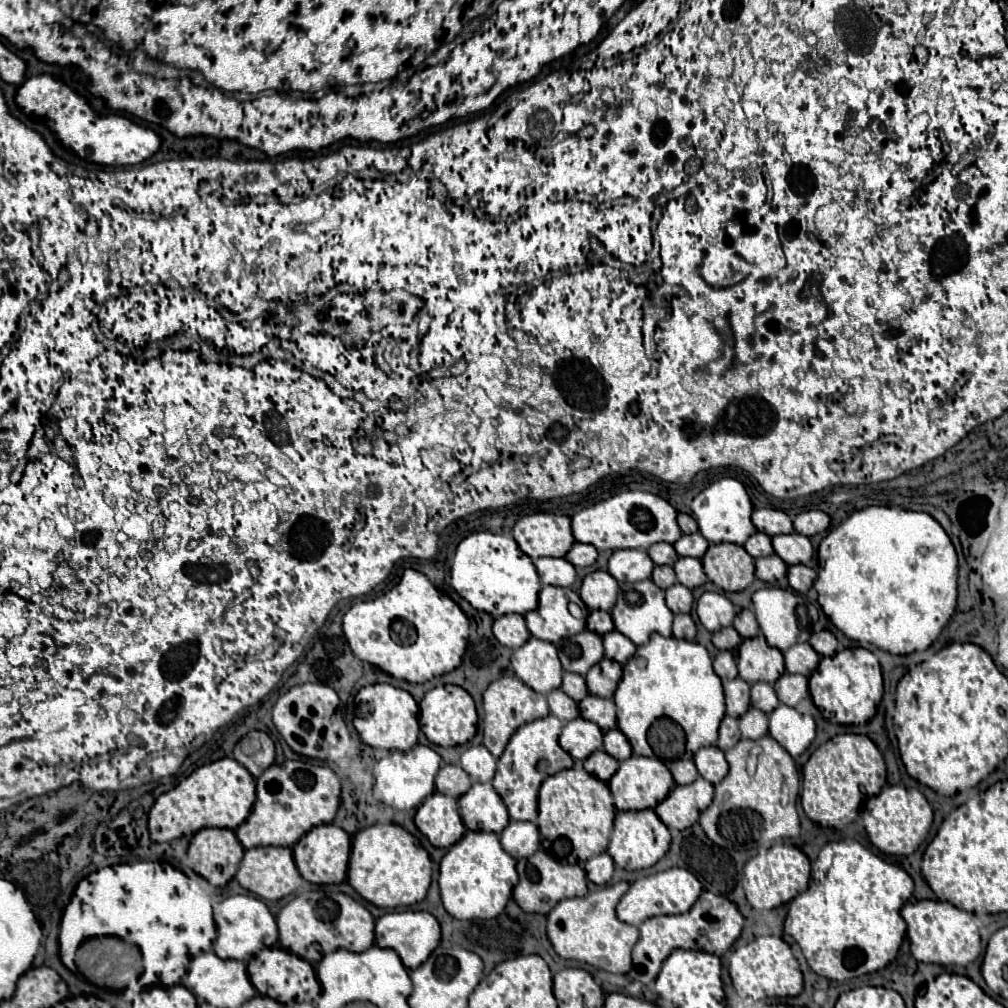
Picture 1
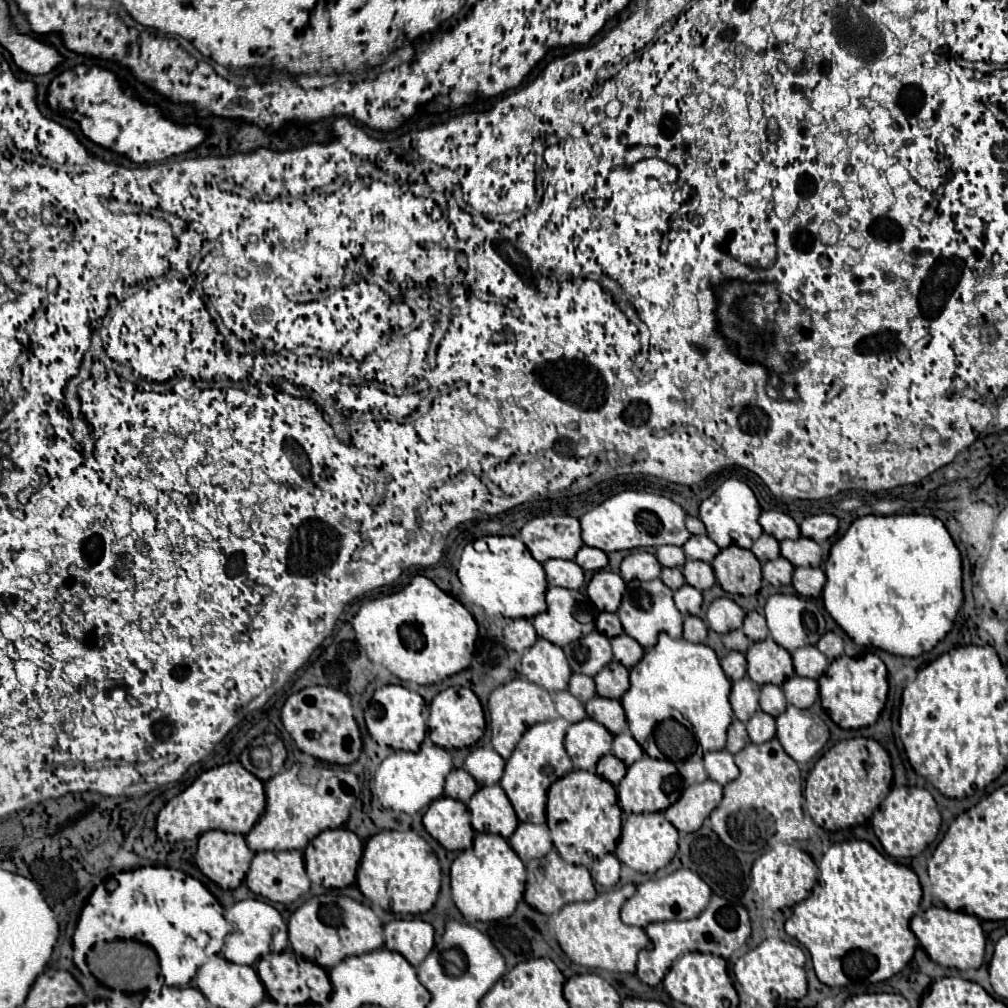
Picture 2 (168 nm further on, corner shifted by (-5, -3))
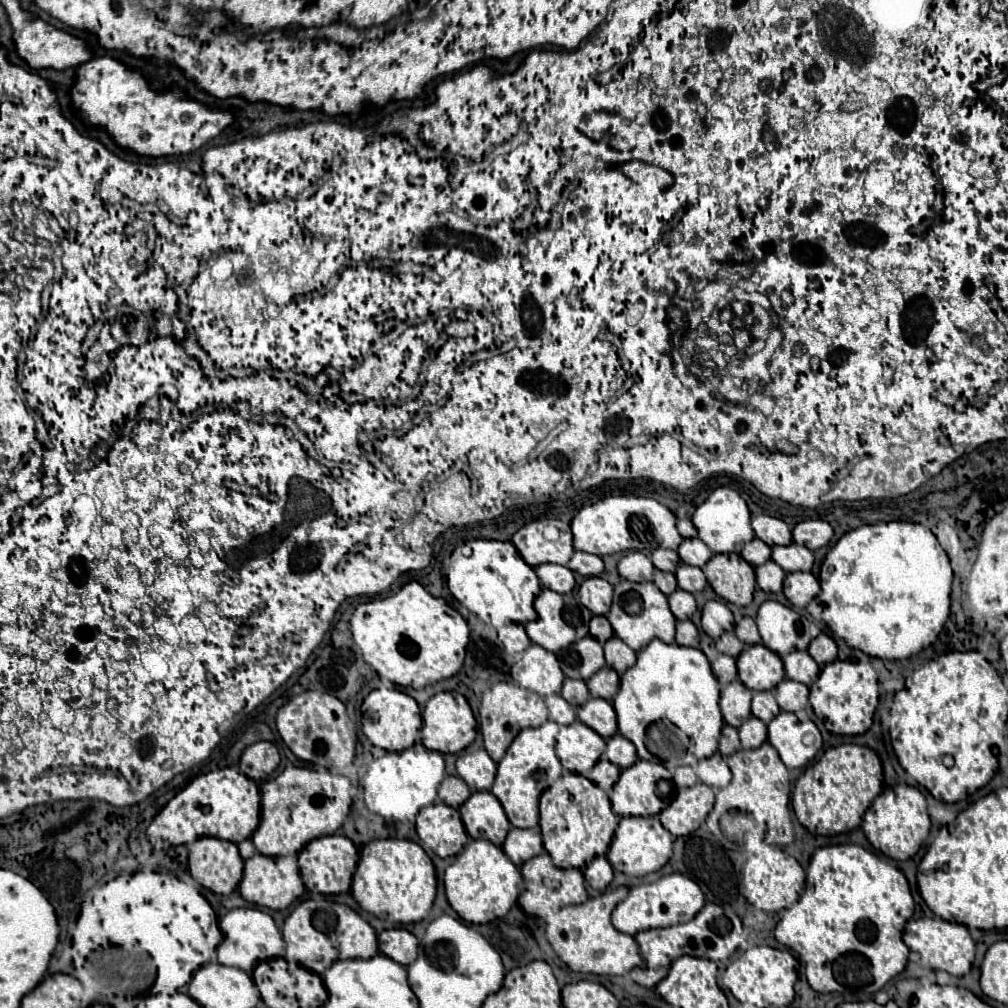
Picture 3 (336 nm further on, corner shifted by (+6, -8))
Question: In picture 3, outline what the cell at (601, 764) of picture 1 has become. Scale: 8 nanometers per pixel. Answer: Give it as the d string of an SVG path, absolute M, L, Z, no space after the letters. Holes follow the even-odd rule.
M599 760L595 766L593 766L593 770L591 770L591 776L593 776L593 782L597 784L597 786L601 786L603 790L609 790L615 782L617 782L617 778L619 778L619 774L621 774L621 770L617 768L617 766L613 766L609 760Z

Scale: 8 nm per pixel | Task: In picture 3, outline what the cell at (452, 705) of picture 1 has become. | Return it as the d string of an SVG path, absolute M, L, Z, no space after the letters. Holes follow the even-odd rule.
M455 692L435 694L423 710L421 736L423 736L423 746L427 750L437 750L441 754L457 754L465 750L475 740L475 716L471 712L469 702Z

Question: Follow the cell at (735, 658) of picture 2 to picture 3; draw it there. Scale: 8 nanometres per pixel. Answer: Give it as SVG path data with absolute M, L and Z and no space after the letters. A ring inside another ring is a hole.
M719 656L715 662L713 662L713 672L717 676L717 680L721 684L729 684L737 678L737 668L735 668L735 658L729 658L729 656Z

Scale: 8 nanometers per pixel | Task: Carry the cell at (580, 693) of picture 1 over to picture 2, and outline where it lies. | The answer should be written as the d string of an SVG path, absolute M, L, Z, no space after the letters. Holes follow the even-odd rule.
M574 673L570 683L568 683L568 691L582 703L590 701L594 695L596 695L596 685L594 685L594 679L592 677L584 677L584 675L578 675Z

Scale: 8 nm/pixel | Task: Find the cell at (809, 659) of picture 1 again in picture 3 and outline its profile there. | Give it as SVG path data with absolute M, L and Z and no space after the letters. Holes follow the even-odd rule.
M799 650L783 656L783 664L785 664L787 678L791 678L795 682L801 682L805 686L811 686L817 680L817 674L821 672L819 664L809 654L799 652Z

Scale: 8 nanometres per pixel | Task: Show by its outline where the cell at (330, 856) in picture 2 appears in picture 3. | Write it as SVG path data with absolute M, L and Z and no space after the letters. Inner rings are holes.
M341 834L315 838L297 856L301 878L307 886L307 890L309 892L319 892L319 894L347 892L349 886L351 886L351 876L353 876L353 870L357 866L357 860L359 860L359 852L355 848L355 844L347 836L341 836Z

